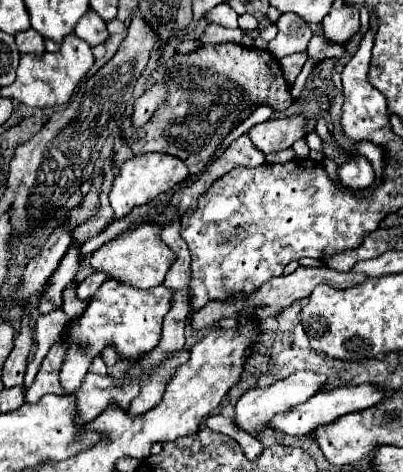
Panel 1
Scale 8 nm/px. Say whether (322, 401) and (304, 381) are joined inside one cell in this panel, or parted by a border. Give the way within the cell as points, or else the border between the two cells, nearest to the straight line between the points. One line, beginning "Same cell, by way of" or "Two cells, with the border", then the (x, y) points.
Two cells, with the border (270, 427), (271, 420), (276, 415), (282, 415), (283, 412), (287, 413), (292, 407), (302, 404), (311, 396), (324, 389)

